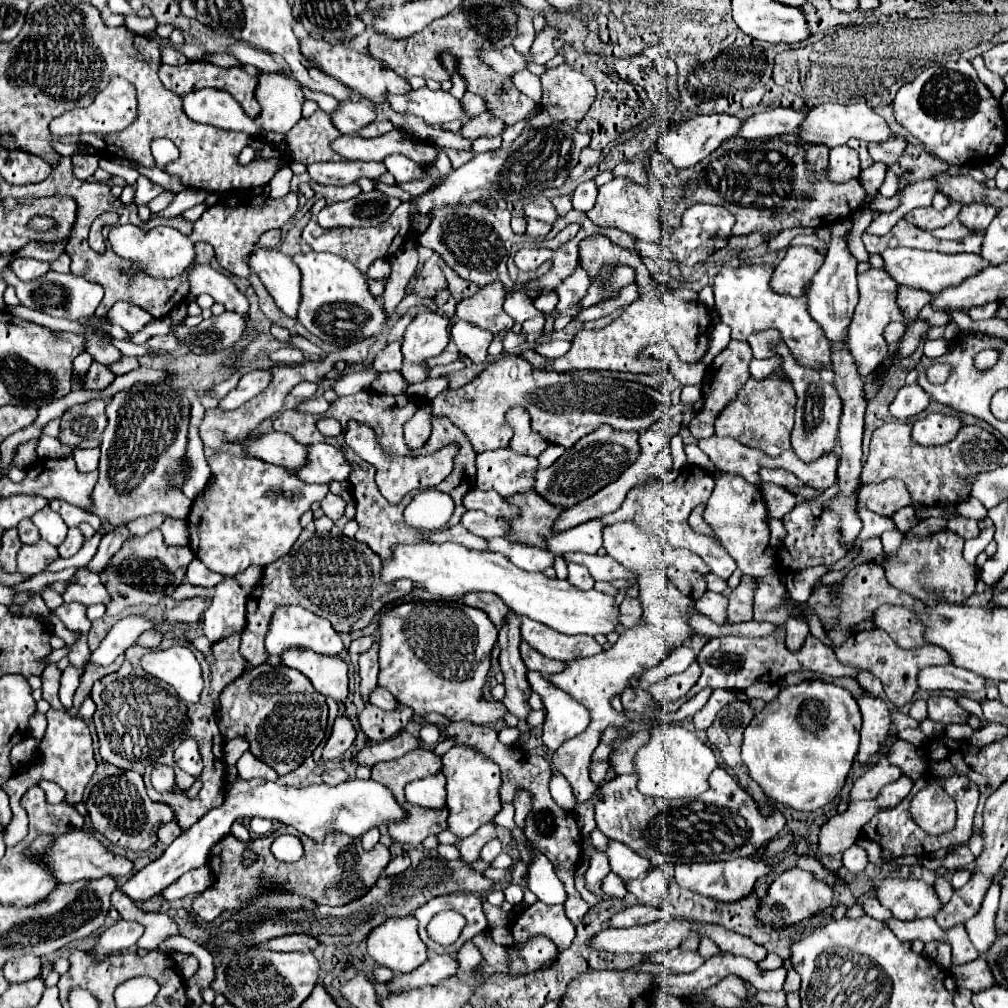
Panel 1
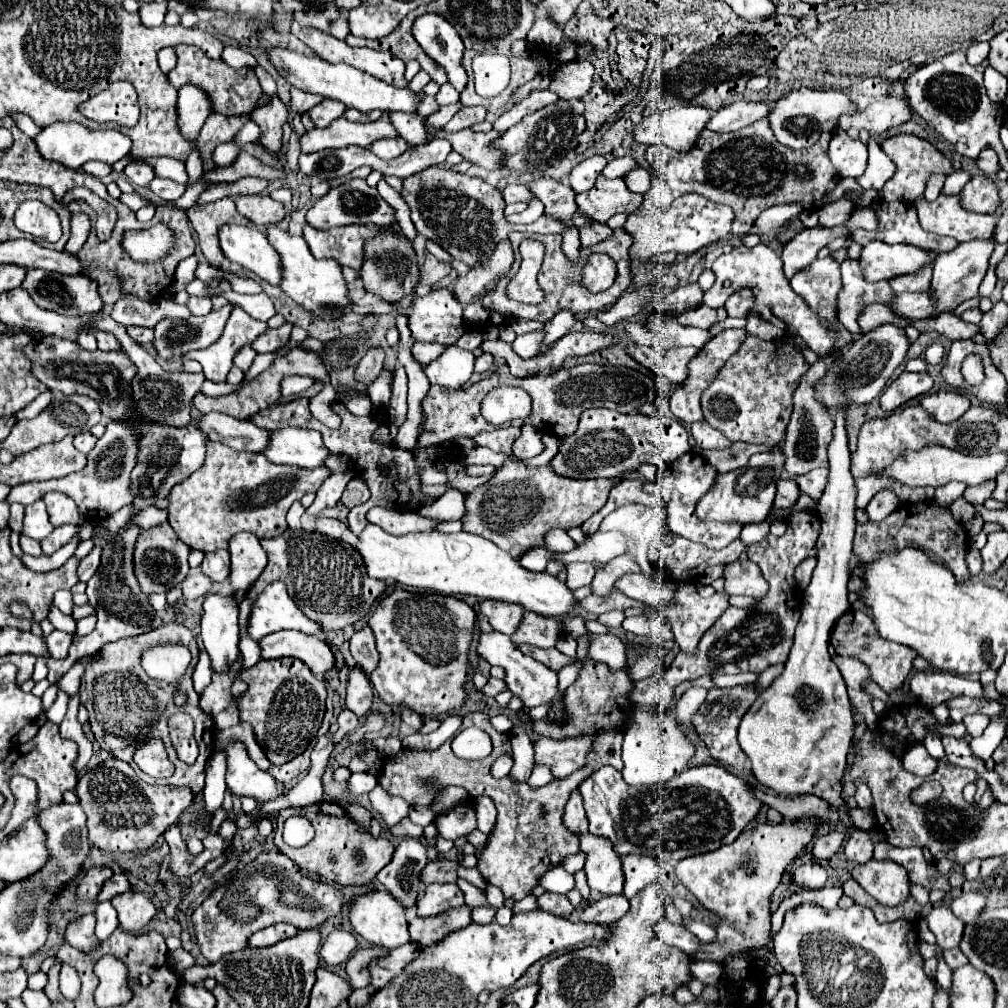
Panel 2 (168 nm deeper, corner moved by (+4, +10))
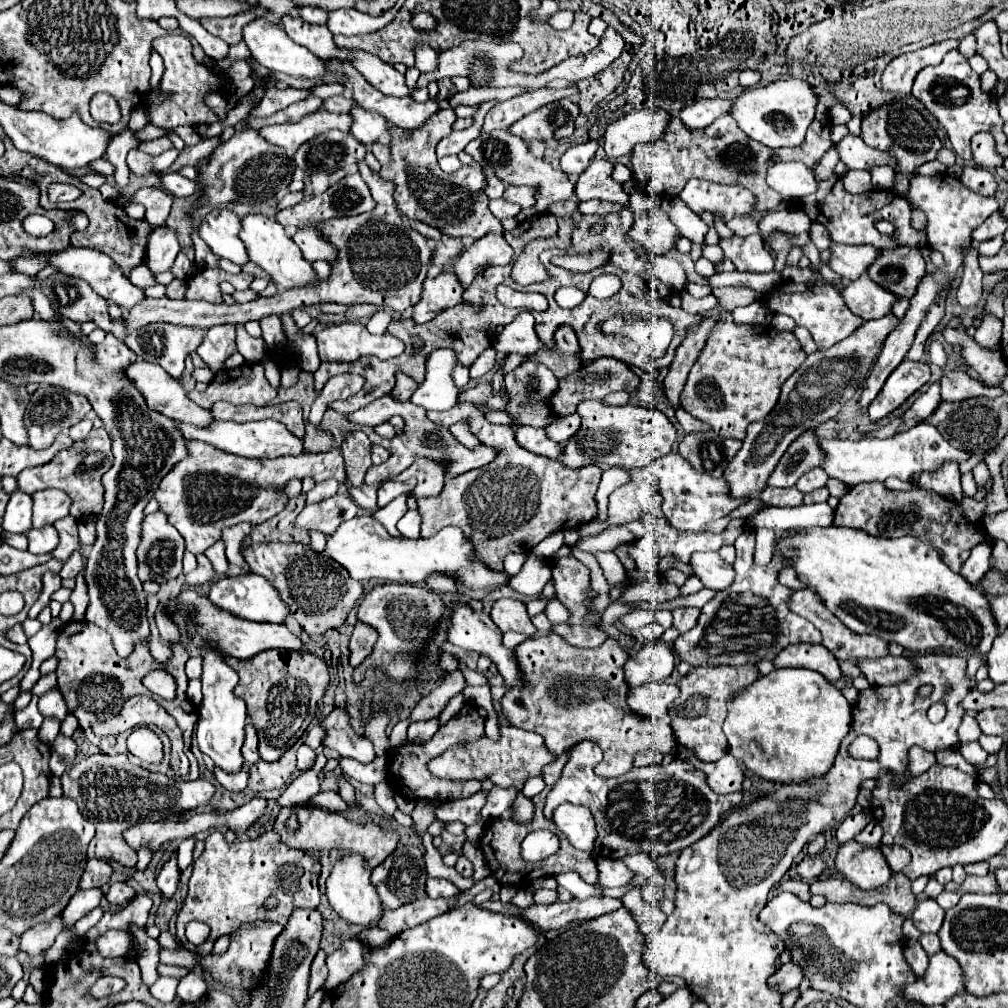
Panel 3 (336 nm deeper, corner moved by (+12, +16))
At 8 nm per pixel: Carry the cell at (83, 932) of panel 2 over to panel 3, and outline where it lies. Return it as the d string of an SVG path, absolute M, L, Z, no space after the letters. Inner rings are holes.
M56 916L54 920L50 922L42 922L42 924L36 924L34 928L26 930L22 936L20 936L20 948L24 952L28 952L30 956L36 956L36 954L42 954L46 952L56 936L62 932L64 924L62 924L62 916Z

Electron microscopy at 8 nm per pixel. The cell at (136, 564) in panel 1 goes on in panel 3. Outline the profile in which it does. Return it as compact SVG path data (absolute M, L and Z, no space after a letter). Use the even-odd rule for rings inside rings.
M164 512L148 514L142 520L142 538L138 546L138 578L164 584L182 572L184 540L168 524Z

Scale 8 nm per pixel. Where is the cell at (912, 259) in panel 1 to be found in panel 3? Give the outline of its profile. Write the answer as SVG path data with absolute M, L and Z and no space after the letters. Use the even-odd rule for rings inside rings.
M832 244L830 248L832 248L830 268L846 280L856 280L858 276L866 274L866 268L870 268L870 264L874 264L874 260L880 252L872 244L860 244L860 246Z

